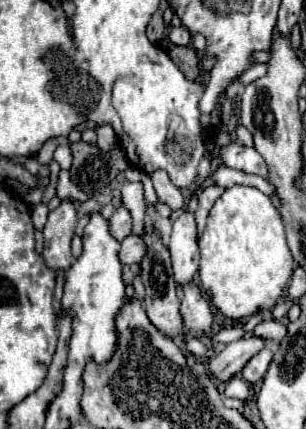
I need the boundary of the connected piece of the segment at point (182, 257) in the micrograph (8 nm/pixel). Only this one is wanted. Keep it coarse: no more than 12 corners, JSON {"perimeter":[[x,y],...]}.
{"perimeter":[[184,211],[172,227],[170,255],[178,285],[198,271],[198,229]]}

